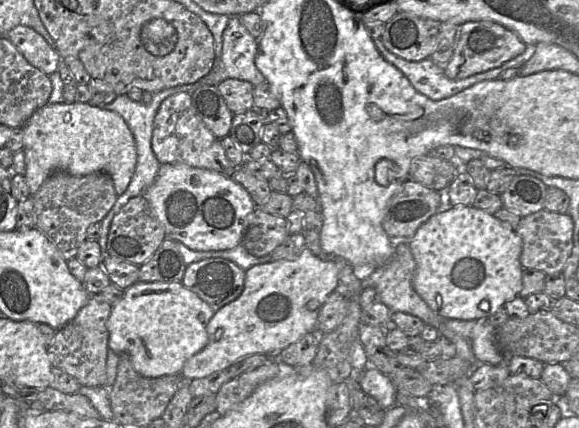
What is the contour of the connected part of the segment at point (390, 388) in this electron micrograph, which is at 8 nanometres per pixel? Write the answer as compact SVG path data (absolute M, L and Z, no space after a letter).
M369 366L358 373L358 382L366 395L373 397L383 409L387 410L396 405L397 390L390 378Z

